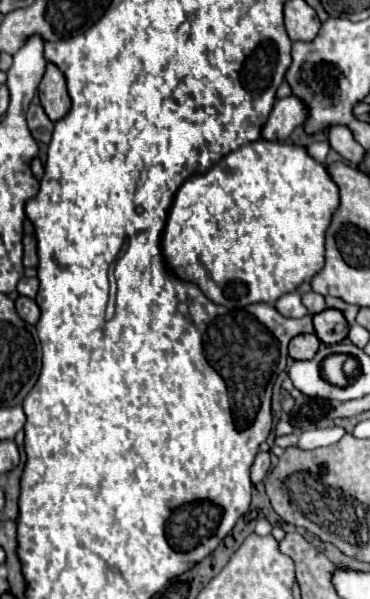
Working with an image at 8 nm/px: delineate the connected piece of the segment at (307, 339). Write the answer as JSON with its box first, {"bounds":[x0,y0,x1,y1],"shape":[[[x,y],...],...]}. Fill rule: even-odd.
{"bounds":[289,334,319,360],"shape":[[[301,334],[289,342],[289,356],[293,360],[309,360],[317,354],[319,338],[315,334]]]}

